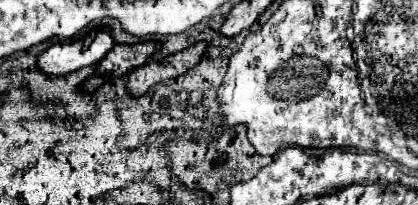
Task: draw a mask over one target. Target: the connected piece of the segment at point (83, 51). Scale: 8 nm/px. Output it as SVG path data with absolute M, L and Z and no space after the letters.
M94 29L90 37L50 45L38 57L38 69L48 77L62 77L88 65L96 65L110 49L114 39L108 29Z

